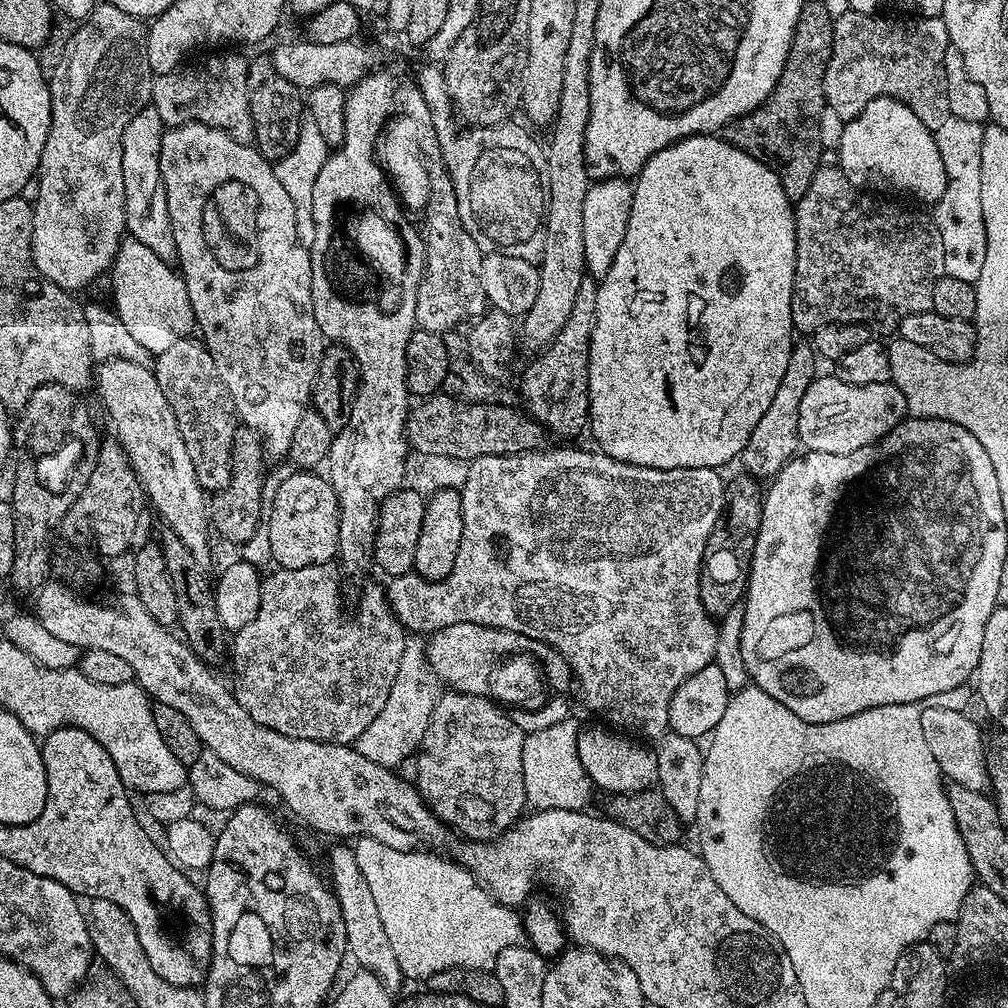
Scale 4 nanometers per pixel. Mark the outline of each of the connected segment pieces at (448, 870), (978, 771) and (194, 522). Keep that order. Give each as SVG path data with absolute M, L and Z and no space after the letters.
M365 836L355 841L354 849L358 869L366 878L366 886L370 888L374 903L378 906L383 929L390 938L391 949L401 967L401 974L409 981L424 982L429 976L438 974L438 970L451 968L473 968L487 972L495 969L498 954L502 954L506 946L514 946L525 939L523 919L517 913L515 916L512 913L515 911L509 905L498 903L487 888L455 860L443 860L440 857L443 855L428 850L399 852Z
M929 703L927 706L921 707L920 710L922 738L926 738L926 746L930 746L930 754L934 754L941 773L951 783L958 786L966 786L966 790L984 792L990 784L988 756L986 755L986 736L984 740L979 726L964 713L964 710L956 706L939 708L936 704L939 703Z
M106 360L95 369L94 388L100 391L100 400L104 403L104 408L108 411L109 418L112 419L113 430L116 431L116 433L114 433L115 439L118 440L119 445L124 448L124 452L127 454L132 468L136 471L137 478L144 488L147 503L151 505L151 507L152 504L156 507L157 514L164 519L163 527L169 532L178 534L178 538L180 538L183 545L190 550L190 554L194 554L194 562L198 562L201 566L208 566L208 563L212 560L212 544L208 541L208 532L210 536L210 500L204 488L198 486L198 478L194 478L194 462L190 462L190 453L186 451L186 442L182 442L182 434L178 434L178 422L174 418L174 410L170 410L170 402L166 402L166 394L162 394L162 386L158 386L158 378L156 377L155 371L153 371L151 367L134 364L134 362Z

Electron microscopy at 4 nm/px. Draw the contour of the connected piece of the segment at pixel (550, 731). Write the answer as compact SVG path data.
M572 718L564 719L546 727L544 730L529 732L524 737L522 746L522 778L526 782L528 804L536 810L584 810L588 805L588 791L594 785L589 780L582 762L578 758L578 734L580 728Z

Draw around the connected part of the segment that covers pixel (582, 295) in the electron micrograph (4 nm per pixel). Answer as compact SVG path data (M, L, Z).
M586 274L582 278L570 318L566 318L562 330L558 330L556 337L537 355L540 357L525 370L520 380L520 396L524 399L527 415L544 425L551 435L553 432L556 436L576 436L589 427L588 355L598 302L596 285L597 281L591 276Z

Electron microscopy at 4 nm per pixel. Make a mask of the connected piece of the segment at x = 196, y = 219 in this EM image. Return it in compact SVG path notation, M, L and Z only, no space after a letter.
M180 124L176 128L168 128L162 138L160 169L162 170L162 186L166 186L166 206L170 206L170 226L174 230L175 263L178 265L180 275L184 277L186 294L190 294L190 306L194 310L196 328L204 341L206 350L210 350L210 358L214 358L214 366L218 369L218 375L222 378L226 390L230 390L230 398L234 398L237 417L260 436L260 444L269 461L283 461L290 450L298 422L301 421L304 412L310 408L312 387L318 374L318 362L326 347L322 330L314 318L312 253L298 240L298 234L295 233L294 203L290 202L285 187L275 176L273 165L262 155L259 148L252 144L234 142L230 134L214 126Z

